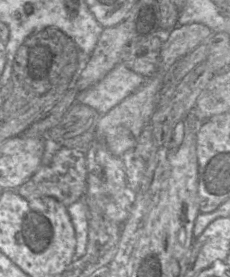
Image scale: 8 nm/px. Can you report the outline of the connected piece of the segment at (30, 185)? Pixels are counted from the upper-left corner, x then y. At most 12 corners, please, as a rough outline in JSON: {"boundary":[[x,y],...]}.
{"boundary":[[62,146],[16,192],[53,197],[68,207],[83,198],[84,152]]}

